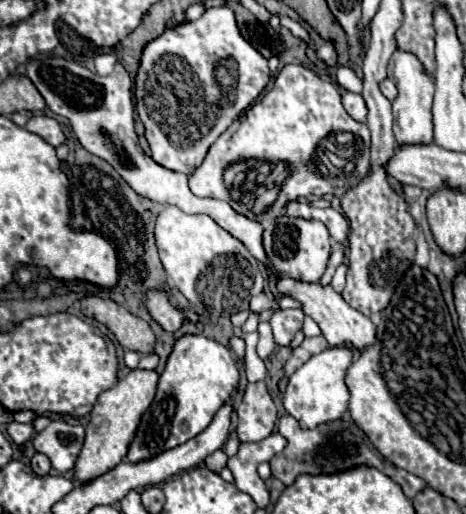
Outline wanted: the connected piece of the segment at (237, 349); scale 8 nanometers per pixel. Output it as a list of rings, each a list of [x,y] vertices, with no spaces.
[[[232,335],[232,337],[230,337],[230,351],[244,363],[244,351],[246,351],[244,339],[240,339],[238,335]]]

